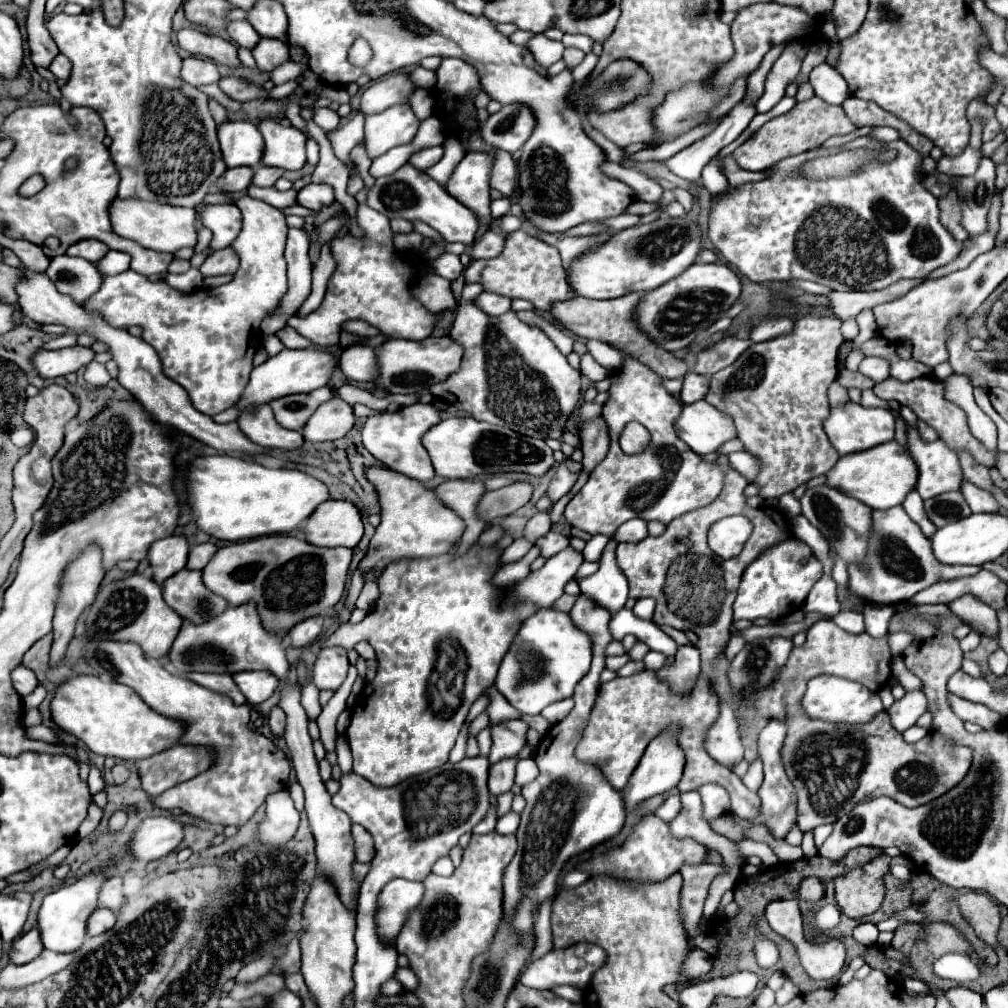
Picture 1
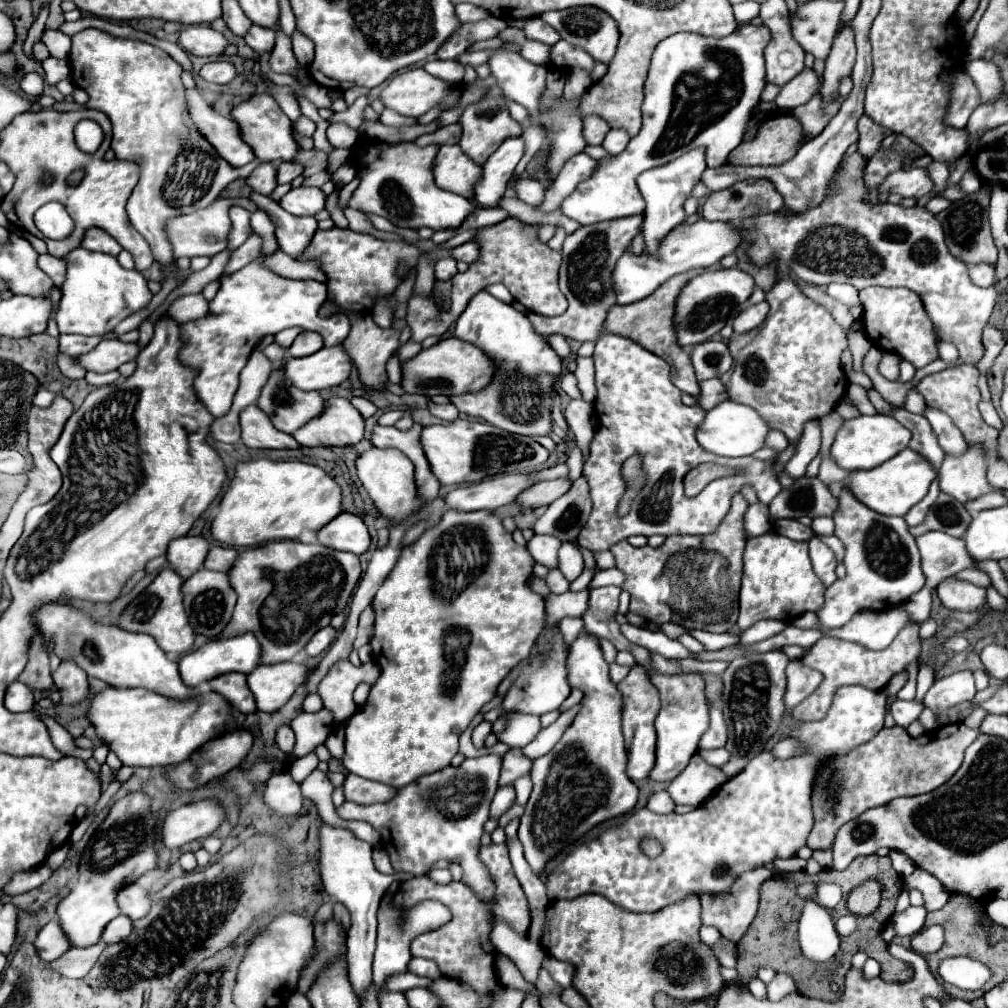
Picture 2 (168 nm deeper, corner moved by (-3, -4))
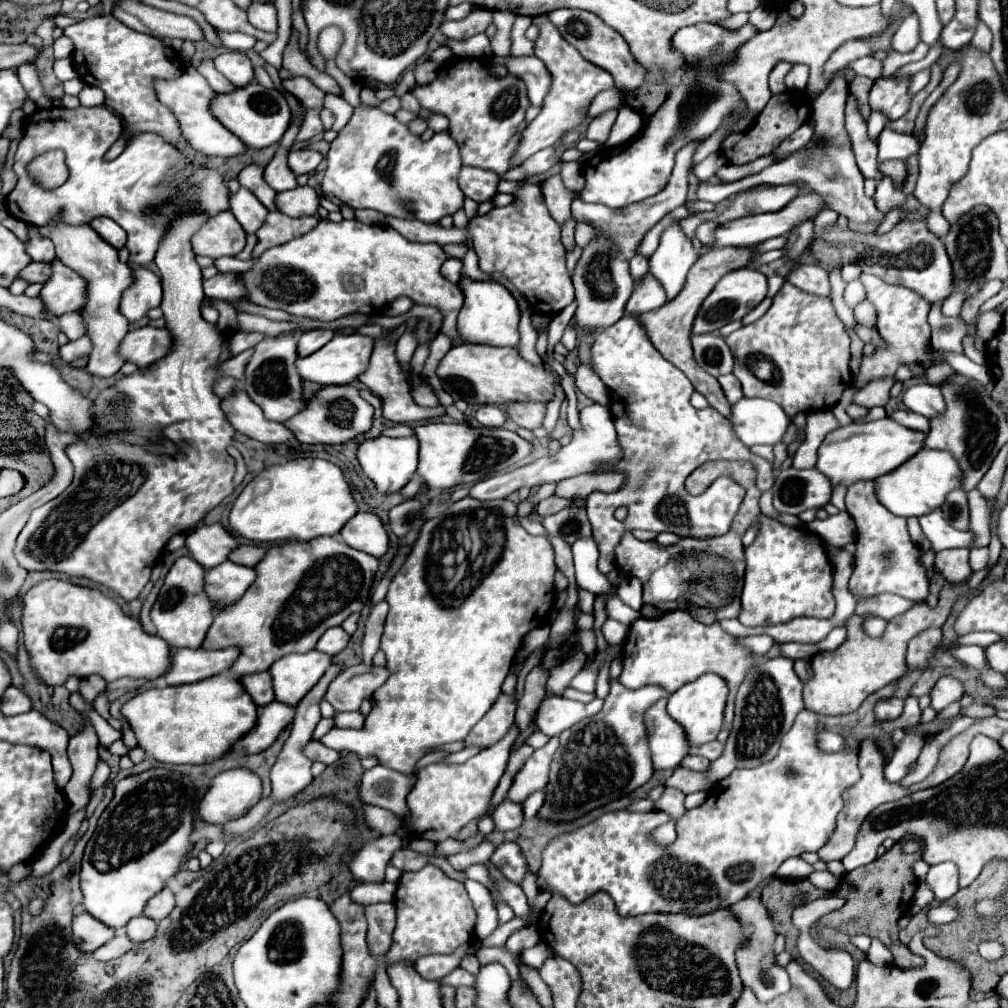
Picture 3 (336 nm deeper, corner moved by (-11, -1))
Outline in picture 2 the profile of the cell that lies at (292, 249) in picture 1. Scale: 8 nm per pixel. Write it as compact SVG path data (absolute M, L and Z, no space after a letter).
M251 193L249 199L261 209L271 223L275 225L275 239L281 251L285 251L289 257L299 259L305 247L309 245L315 229L317 229L317 219L315 217L295 217L289 215L279 207L279 203L271 203L261 193Z

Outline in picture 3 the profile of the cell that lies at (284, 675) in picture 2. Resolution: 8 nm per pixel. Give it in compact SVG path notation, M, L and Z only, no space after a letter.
M317 650L283 656L269 668L269 674L273 676L275 700L295 706L317 684L329 664L331 656Z

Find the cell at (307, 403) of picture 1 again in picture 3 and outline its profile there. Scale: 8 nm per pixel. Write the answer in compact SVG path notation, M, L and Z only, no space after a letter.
M275 336L255 346L255 354L245 372L245 392L261 406L269 420L287 422L307 406L303 398L303 380L295 370L297 358L297 336Z

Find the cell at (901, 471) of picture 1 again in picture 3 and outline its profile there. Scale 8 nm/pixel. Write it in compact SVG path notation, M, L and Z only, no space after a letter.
M921 448L915 456L911 456L911 460L895 468L895 472L875 478L875 492L877 492L879 502L885 508L889 508L889 512L893 512L895 516L905 516L905 518L917 516L919 518L931 512L933 508L939 508L945 496L951 490L961 486L961 476L963 474L959 472L959 466L949 452Z

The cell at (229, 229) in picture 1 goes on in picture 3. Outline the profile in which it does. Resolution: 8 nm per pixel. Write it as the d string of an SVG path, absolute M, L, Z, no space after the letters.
M241 188L237 194L231 196L231 200L229 200L229 210L235 214L237 222L243 226L243 230L245 230L247 234L255 234L255 232L261 228L267 212L269 212L269 210L267 210L251 192L247 192L245 188Z

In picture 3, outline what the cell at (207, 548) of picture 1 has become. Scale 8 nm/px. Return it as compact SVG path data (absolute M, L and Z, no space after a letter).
M241 544L237 546L231 554L229 554L229 560L235 562L235 564L241 564L241 566L249 566L253 568L265 554L265 548L263 546L253 546L253 544Z

